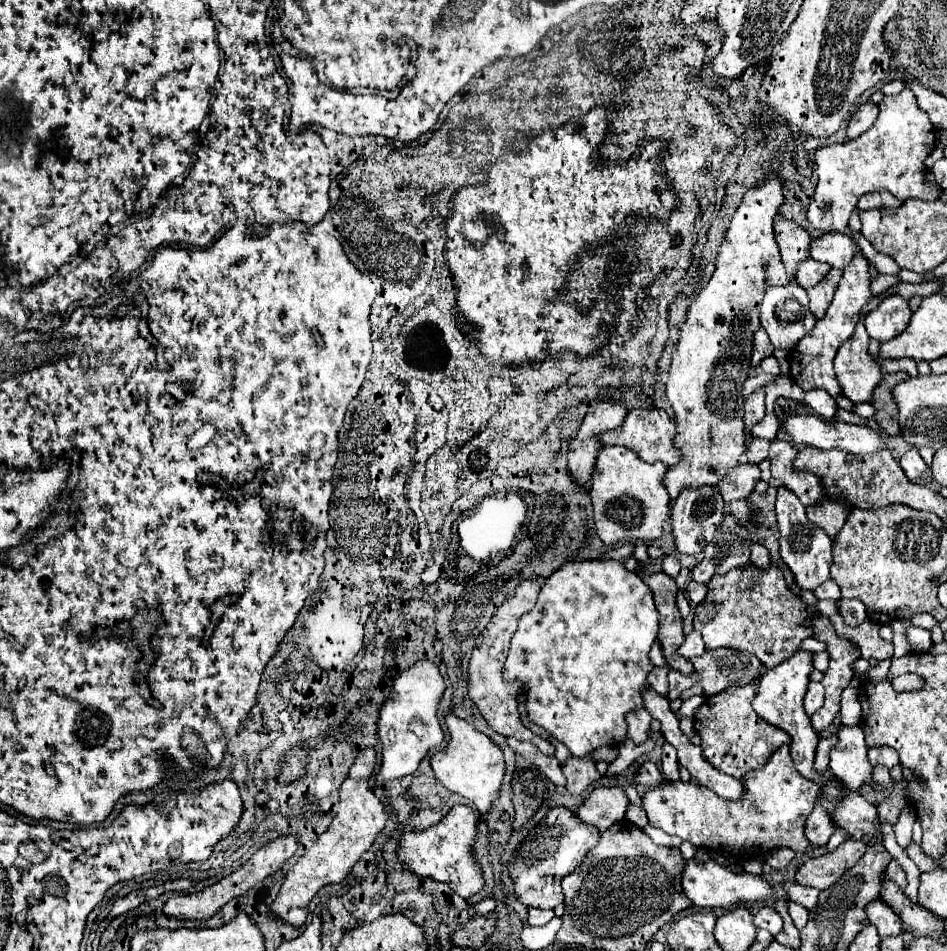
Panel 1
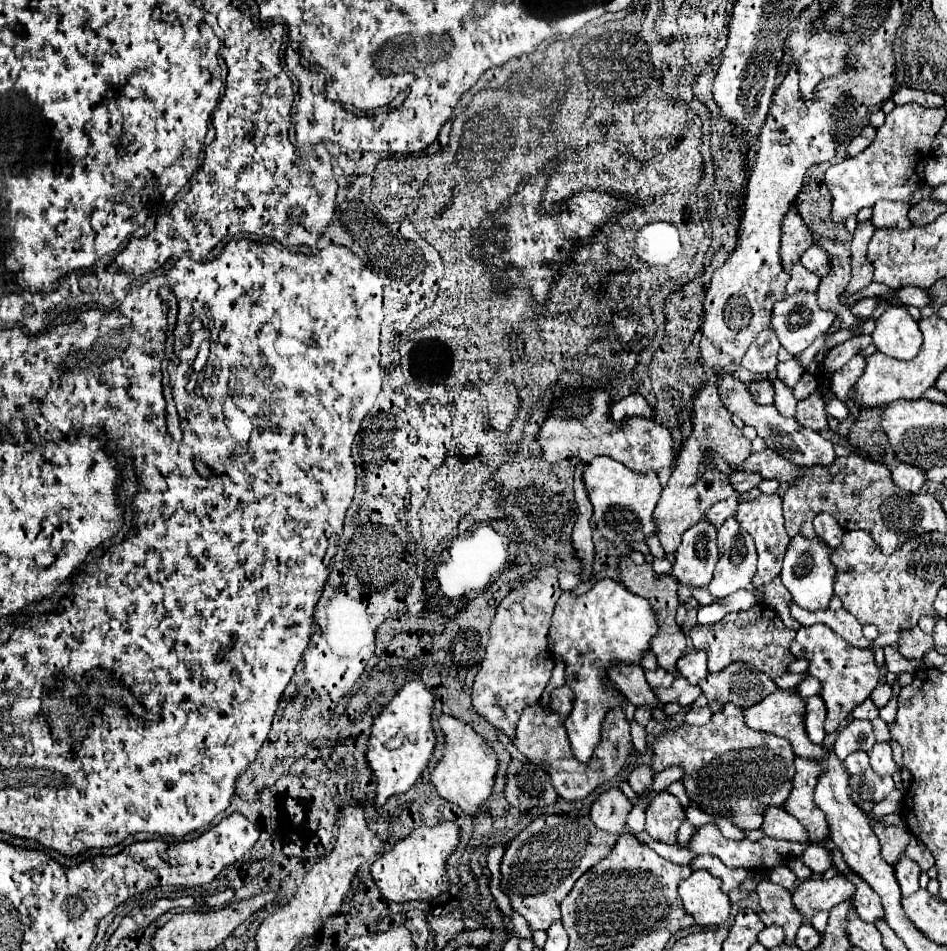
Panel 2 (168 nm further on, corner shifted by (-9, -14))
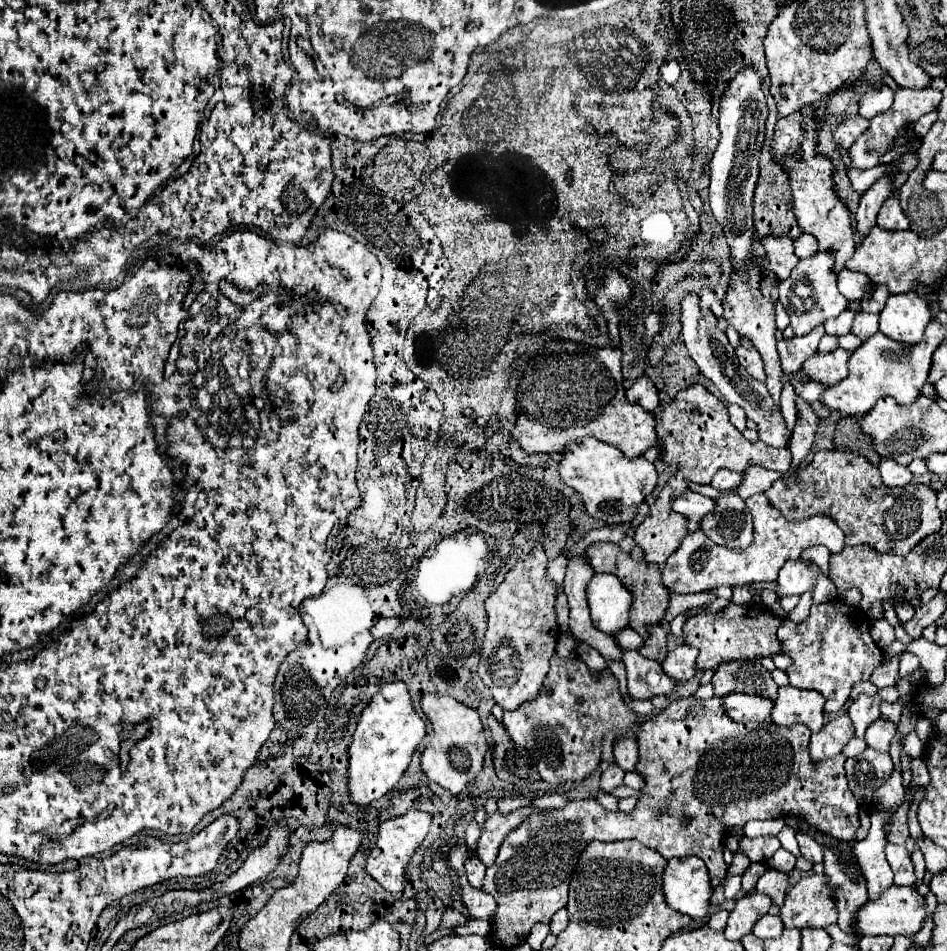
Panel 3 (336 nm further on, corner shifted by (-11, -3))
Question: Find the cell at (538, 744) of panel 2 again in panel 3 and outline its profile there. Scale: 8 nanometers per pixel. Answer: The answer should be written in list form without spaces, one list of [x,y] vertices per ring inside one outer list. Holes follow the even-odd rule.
[[[554,656],[536,700],[522,704],[518,710],[504,712],[502,726],[516,746],[532,752],[542,780],[556,786],[580,782],[590,776],[602,760],[604,734],[614,732],[618,738],[630,732],[636,722],[638,716],[620,696],[618,680],[612,672],[604,672],[600,678],[596,678],[588,672],[580,658],[560,660]]]

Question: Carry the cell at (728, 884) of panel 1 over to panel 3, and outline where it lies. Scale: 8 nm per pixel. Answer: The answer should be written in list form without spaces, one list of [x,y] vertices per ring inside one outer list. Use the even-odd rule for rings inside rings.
[[[696,856],[672,858],[664,870],[664,896],[676,912],[700,920],[708,914],[714,894],[704,860]]]

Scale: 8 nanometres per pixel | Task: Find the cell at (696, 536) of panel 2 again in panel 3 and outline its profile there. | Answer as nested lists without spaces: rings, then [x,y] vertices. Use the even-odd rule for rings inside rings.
[[[754,494],[744,500],[746,506],[752,512],[754,520],[754,544],[752,552],[732,552],[724,546],[714,544],[702,530],[690,532],[684,536],[680,548],[668,558],[662,570],[664,584],[676,592],[676,594],[690,594],[690,592],[706,592],[718,586],[744,586],[750,582],[762,582],[762,580],[776,580],[778,572],[788,558],[798,558],[800,552],[814,544],[824,544],[830,548],[830,552],[840,552],[844,548],[844,530],[832,520],[830,516],[816,514],[812,518],[800,520],[800,522],[788,522],[784,516],[772,508],[768,498],[764,494]]]

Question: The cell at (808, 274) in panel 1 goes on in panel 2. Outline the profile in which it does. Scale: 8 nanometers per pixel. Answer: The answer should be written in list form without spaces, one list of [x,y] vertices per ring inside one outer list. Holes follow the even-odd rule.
[[[796,263],[790,271],[790,279],[786,283],[786,291],[788,295],[792,295],[796,289],[806,289],[806,291],[816,291],[818,289],[820,279],[816,275],[812,275],[810,271],[806,271],[800,263]]]

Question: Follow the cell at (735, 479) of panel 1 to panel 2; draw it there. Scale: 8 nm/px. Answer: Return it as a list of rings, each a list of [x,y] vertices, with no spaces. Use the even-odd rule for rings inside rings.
[[[738,493],[732,495],[730,499],[726,499],[726,501],[714,503],[714,505],[706,511],[704,519],[706,519],[708,523],[714,523],[714,525],[718,527],[718,525],[722,525],[730,515],[734,515],[736,509],[738,509]]]

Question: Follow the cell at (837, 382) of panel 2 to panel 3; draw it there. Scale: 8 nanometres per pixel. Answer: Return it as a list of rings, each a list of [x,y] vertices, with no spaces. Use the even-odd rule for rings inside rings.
[[[836,348],[828,354],[814,354],[804,362],[802,370],[810,374],[812,380],[834,386],[840,380],[844,380],[844,376],[848,376],[848,358],[850,358],[848,350]]]

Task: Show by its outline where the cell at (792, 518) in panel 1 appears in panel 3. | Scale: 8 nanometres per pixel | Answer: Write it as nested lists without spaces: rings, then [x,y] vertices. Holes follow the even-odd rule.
[[[790,558],[778,576],[778,596],[800,596],[802,592],[812,592],[814,604],[836,600],[836,586],[814,562],[802,558]]]

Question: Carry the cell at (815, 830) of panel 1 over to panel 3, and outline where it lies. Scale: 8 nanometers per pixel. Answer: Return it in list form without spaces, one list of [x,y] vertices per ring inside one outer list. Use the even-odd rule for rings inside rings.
[[[798,832],[798,834],[796,834],[796,840],[798,840],[798,844],[800,844],[800,854],[802,854],[802,858],[810,860],[812,864],[822,862],[822,846],[820,846],[814,838],[804,836],[802,832]]]

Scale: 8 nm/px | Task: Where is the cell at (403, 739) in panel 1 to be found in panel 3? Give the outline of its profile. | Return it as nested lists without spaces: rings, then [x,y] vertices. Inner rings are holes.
[[[400,680],[386,684],[364,708],[358,720],[358,728],[354,732],[354,740],[348,746],[350,756],[348,788],[352,802],[358,806],[366,806],[372,800],[378,800],[386,792],[390,792],[406,772],[412,754],[416,752],[416,748],[424,738],[426,738],[426,724],[418,716],[412,704],[408,686]]]

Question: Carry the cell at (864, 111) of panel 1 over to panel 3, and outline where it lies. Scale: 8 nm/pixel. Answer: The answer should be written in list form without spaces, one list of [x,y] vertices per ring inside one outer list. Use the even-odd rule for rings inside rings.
[[[862,116],[848,118],[848,120],[842,122],[842,124],[838,126],[838,130],[834,132],[834,140],[836,140],[844,150],[848,150],[848,148],[854,144],[854,140],[864,134],[864,128],[868,128],[868,126],[870,126],[870,122],[868,122],[866,118],[862,118]]]

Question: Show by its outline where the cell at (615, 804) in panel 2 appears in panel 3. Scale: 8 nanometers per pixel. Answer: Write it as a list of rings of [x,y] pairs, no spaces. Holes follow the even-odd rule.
[[[608,766],[600,778],[600,790],[606,794],[616,790],[618,786],[622,786],[622,778],[624,778],[624,770],[620,766]]]

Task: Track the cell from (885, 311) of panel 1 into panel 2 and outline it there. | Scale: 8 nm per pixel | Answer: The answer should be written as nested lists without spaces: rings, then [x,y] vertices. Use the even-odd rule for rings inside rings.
[[[888,307],[876,321],[872,339],[878,351],[896,359],[914,359],[922,345],[918,323],[904,307]]]

